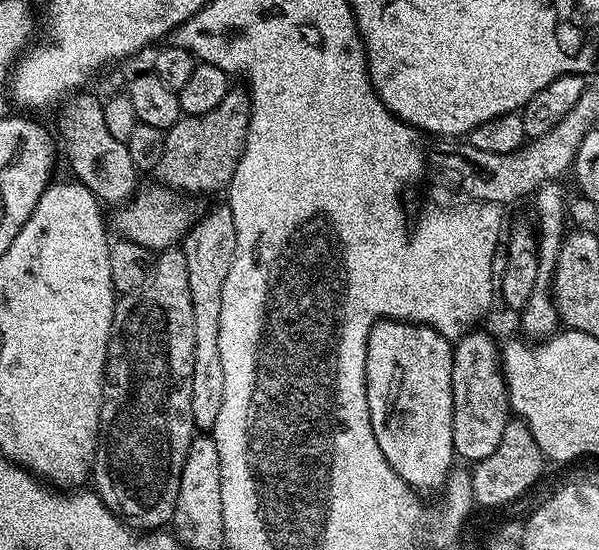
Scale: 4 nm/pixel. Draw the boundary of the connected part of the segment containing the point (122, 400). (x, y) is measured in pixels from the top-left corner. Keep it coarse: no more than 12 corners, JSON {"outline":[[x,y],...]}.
{"outline":[[183,250],[116,301],[91,486],[167,528],[198,428]]}

